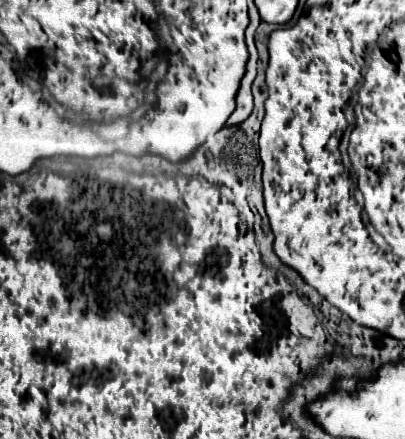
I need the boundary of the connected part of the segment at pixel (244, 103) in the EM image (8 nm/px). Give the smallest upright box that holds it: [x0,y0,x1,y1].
[228,32,258,122]

